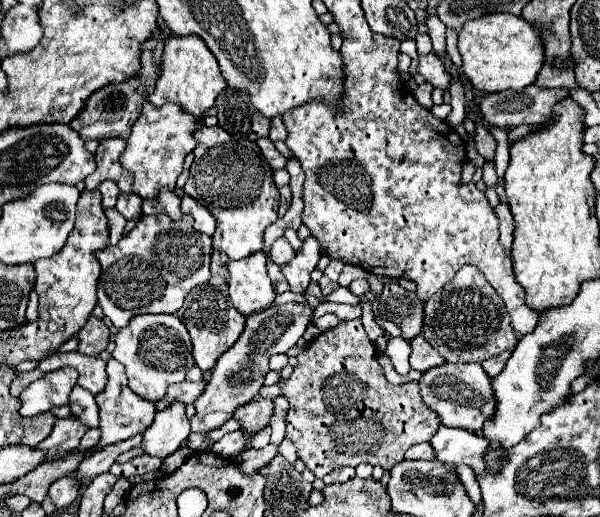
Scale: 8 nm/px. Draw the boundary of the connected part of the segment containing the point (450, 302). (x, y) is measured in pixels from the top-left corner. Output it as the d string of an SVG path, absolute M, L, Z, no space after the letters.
M463 267L423 309L423 337L447 359L447 363L481 363L517 345L505 303L477 267Z

